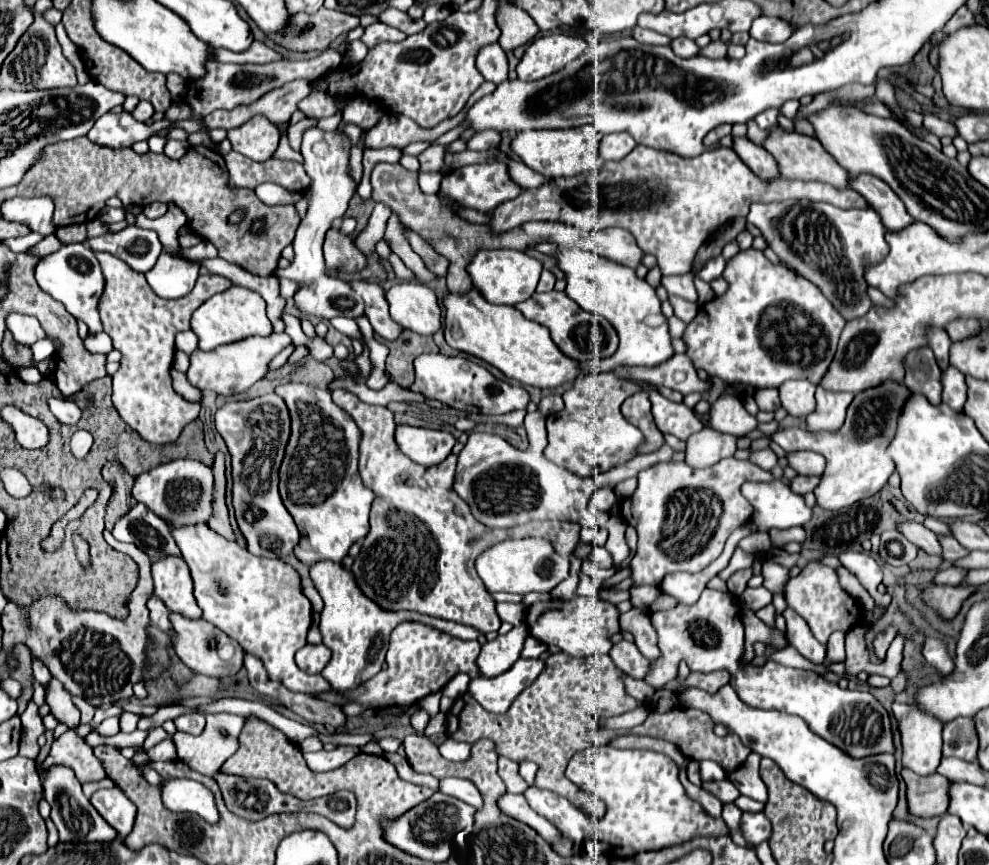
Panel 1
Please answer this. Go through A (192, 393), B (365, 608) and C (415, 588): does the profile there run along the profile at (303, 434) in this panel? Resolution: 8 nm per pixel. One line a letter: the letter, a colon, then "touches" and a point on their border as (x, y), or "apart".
A: apart
B: touches (325, 560)
C: touches (357, 460)

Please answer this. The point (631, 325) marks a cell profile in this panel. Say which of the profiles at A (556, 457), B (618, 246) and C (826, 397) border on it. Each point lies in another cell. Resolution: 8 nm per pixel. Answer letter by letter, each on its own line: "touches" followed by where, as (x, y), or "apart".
A: touches (597, 374)
B: touches (622, 264)
C: apart

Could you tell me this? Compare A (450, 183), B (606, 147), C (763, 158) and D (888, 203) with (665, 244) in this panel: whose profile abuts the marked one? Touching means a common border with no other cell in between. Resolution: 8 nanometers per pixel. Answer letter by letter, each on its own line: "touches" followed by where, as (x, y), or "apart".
A: touches (505, 201)
B: touches (625, 157)
C: touches (750, 168)
D: touches (860, 194)

